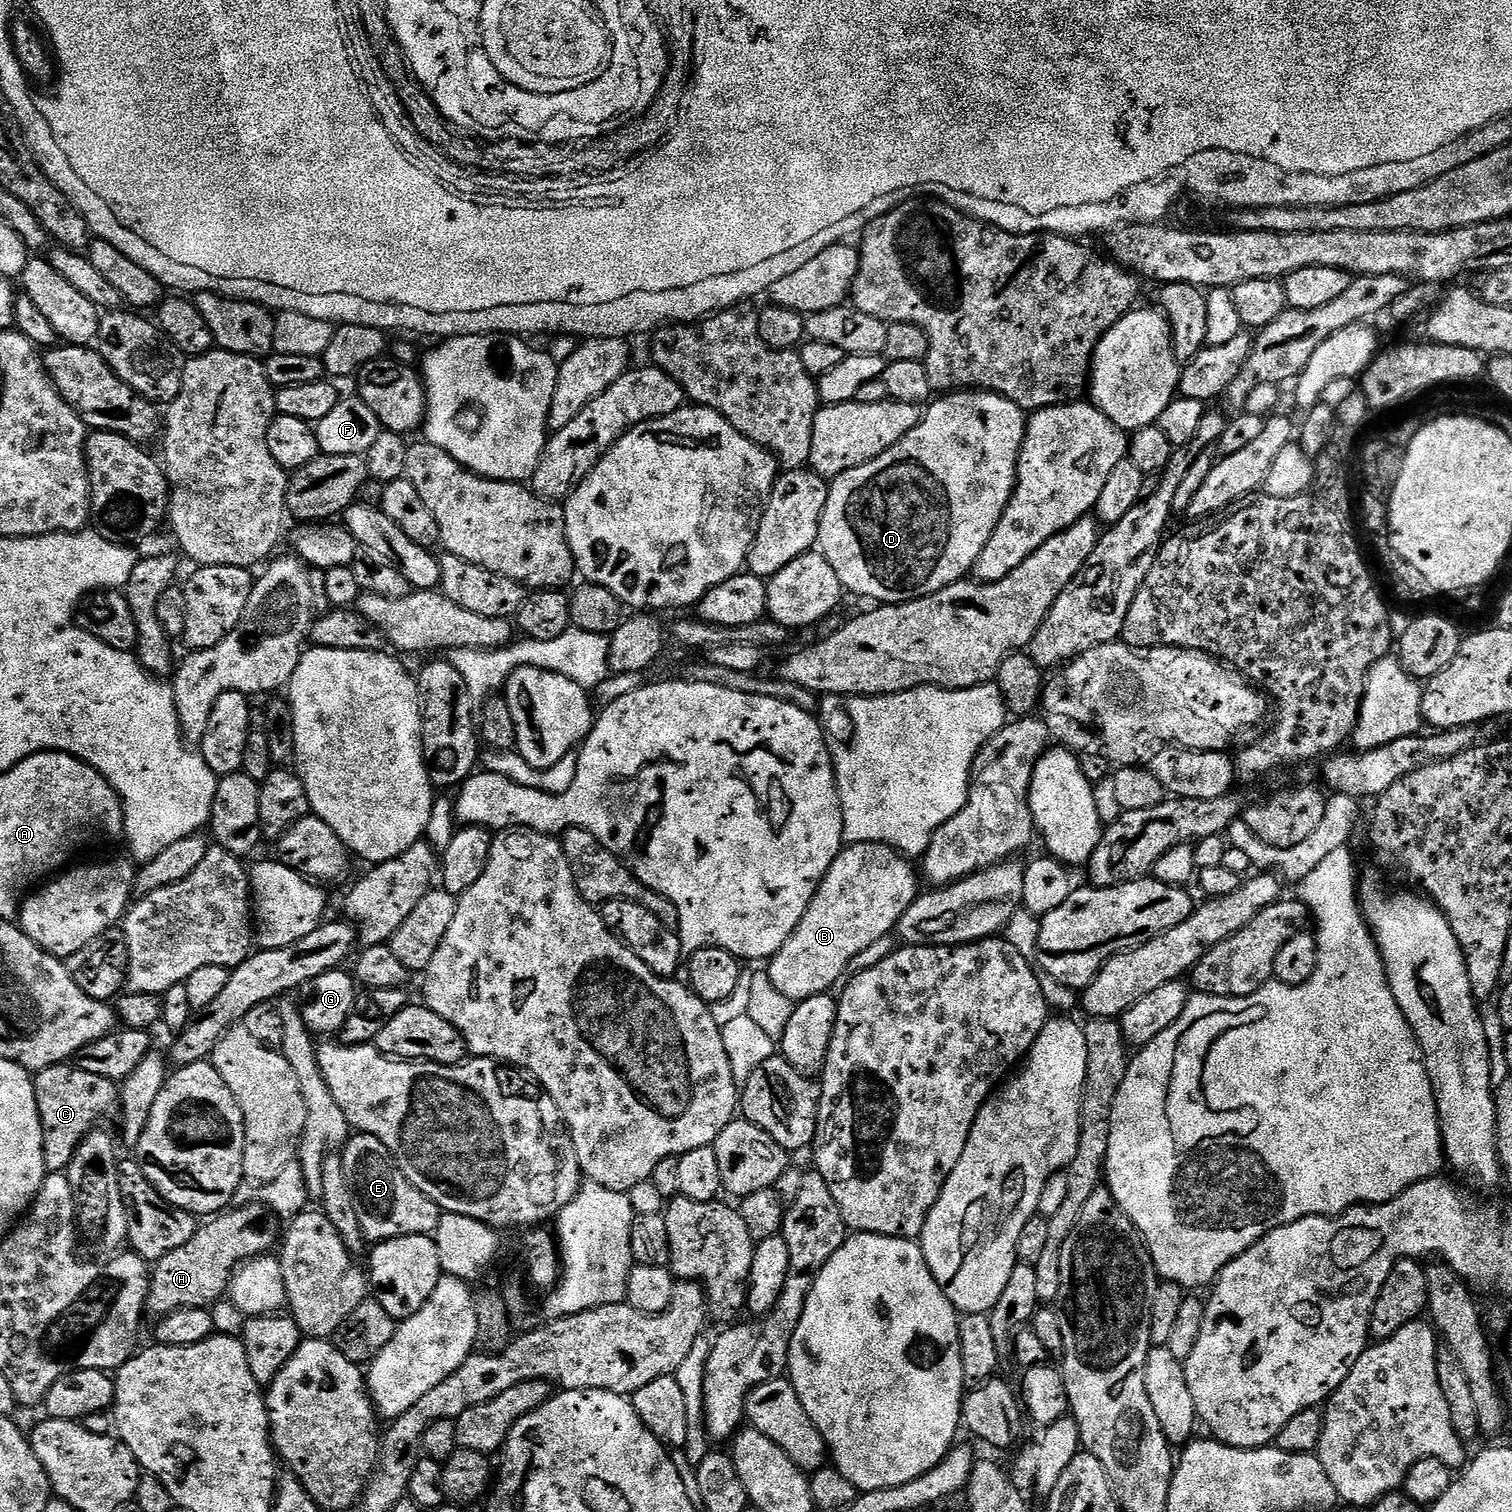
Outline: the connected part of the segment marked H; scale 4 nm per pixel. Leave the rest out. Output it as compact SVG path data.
M241 1204L213 1215L207 1222L197 1227L186 1246L178 1246L166 1258L155 1261L148 1286L149 1317L169 1316L179 1308L208 1308L215 1304L229 1291L236 1269L257 1256L271 1253L282 1236L277 1217L263 1204Z

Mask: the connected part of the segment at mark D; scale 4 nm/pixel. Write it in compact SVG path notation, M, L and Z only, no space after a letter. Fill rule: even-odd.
M965 390L941 395L933 399L927 405L924 420L902 438L886 454L858 466L854 470L846 470L846 474L836 477L831 481L828 497L826 498L826 510L822 514L820 523L819 551L834 566L834 574L838 574L841 589L853 592L856 596L865 596L868 600L876 600L880 604L901 604L907 600L917 600L923 596L934 594L946 586L963 580L975 569L978 554L990 542L1006 506L1010 502L1012 492L1016 488L1016 467L1020 461L1020 452L1024 448L1024 430L1026 427L1026 413L1014 402L997 392L983 390Z

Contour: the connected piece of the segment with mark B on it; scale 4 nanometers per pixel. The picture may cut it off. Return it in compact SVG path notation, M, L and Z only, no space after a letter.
M850 844L847 845L838 854L838 858L834 858L834 862L830 866L830 870L826 874L826 878L818 886L818 890L814 894L814 898L810 902L810 906L806 910L806 914L802 918L802 922L798 922L798 926L794 930L794 934L782 946L782 950L778 950L775 956L771 957L770 963L767 965L766 971L770 982L774 982L774 988L778 990L786 998L790 998L793 1002L799 1002L810 998L811 996L823 996L834 986L836 982L842 979L844 971L850 965L850 960L856 954L861 954L862 950L866 950L882 938L883 936L893 935L896 923L902 918L902 914L906 914L906 910L913 902L916 901L918 889L916 889L916 876L918 880L918 872L912 869L913 861L909 857L899 853L895 848L886 846L885 844Z

